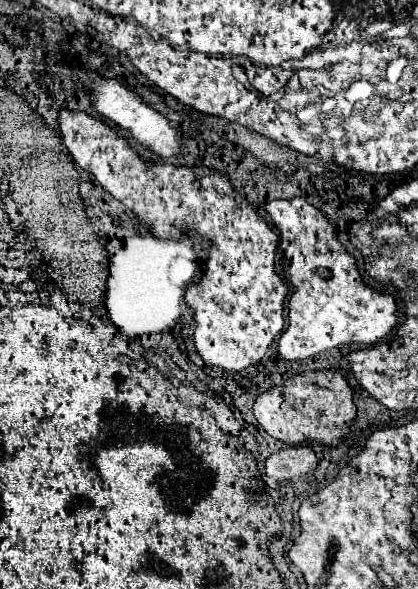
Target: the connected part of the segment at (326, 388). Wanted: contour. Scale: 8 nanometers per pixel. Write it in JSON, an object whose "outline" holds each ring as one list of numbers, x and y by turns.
{"outline":[[311,371,295,375,289,381,271,387,255,401,253,413,261,427,285,445,311,441,329,447,337,447,347,439,351,425,357,417,351,399,351,387,335,371]]}

